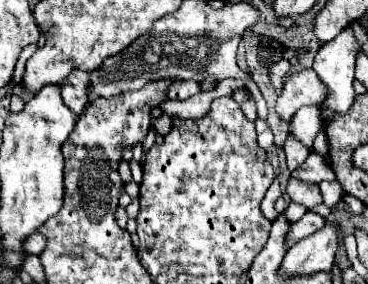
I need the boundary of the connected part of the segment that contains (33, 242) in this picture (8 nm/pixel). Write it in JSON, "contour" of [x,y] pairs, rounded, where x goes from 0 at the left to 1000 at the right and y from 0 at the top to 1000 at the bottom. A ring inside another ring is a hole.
{"contour":[[[103,817],[103,824],[87,824],[76,845],[71,845],[71,880],[82,880],[82,894],[109,894],[125,866],[125,838]]]}

